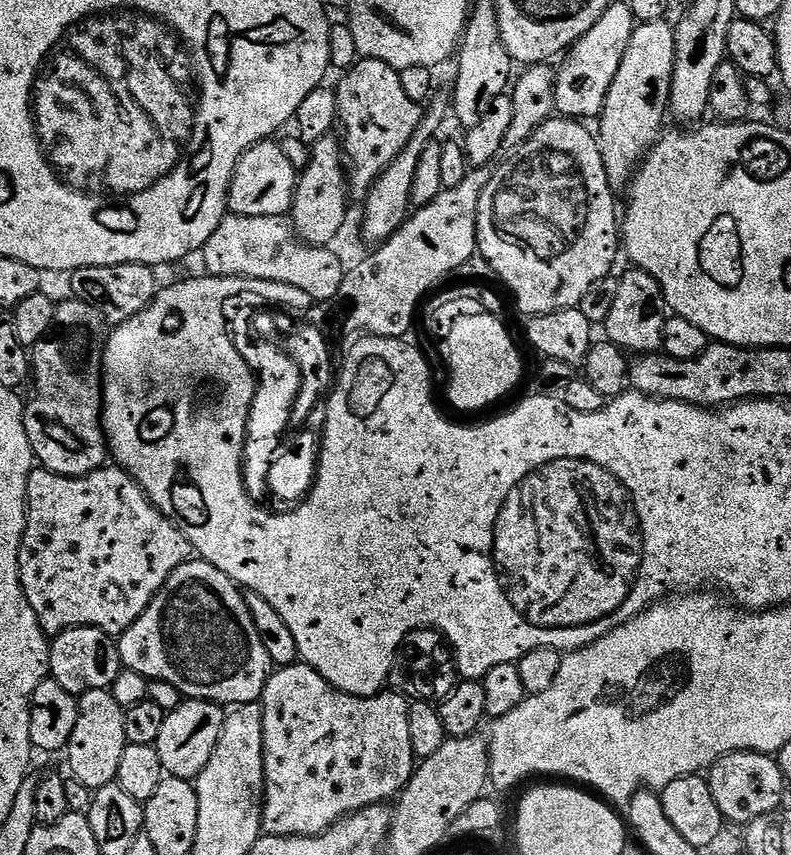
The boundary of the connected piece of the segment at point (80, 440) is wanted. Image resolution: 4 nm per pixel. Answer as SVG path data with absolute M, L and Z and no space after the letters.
M67 299L57 303L50 330L30 350L37 396L24 405L24 425L39 467L59 476L85 476L105 467L110 456L102 427L104 385L98 347L106 336L106 321L94 306Z

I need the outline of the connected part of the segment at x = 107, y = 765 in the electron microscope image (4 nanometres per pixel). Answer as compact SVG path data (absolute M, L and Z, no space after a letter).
M107 688L85 692L79 701L78 722L74 722L74 734L70 734L66 749L68 768L76 775L76 780L82 787L89 790L105 788L115 781L124 748L129 744L124 725L124 708L114 702L112 693Z

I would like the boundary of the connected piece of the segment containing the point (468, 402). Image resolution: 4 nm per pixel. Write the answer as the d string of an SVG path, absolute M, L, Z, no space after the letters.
M459 300L452 304L443 303L440 312L434 318L437 341L444 345L440 348L440 356L448 367L448 400L460 412L480 412L491 404L499 402L503 396L508 396L520 384L524 376L524 360L508 333L508 328L503 319L492 319L483 314L479 304L470 300Z

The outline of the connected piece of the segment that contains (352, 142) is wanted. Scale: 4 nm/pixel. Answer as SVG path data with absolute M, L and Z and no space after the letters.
M357 59L354 67L343 73L340 85L335 85L336 101L338 102L338 124L342 131L342 143L347 164L348 195L353 201L363 202L368 192L376 184L376 179L400 157L402 150L414 138L420 125L425 109L419 103L406 98L406 90L402 90L400 72L391 68L386 62L377 60Z

